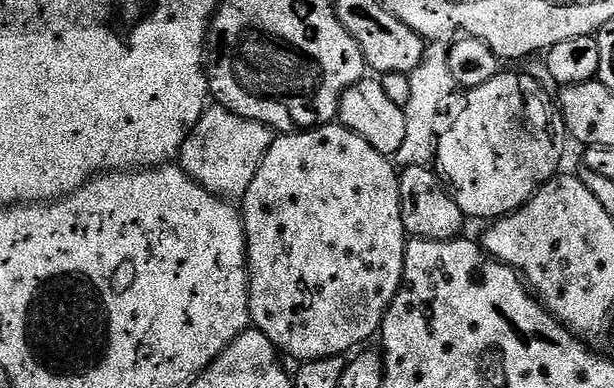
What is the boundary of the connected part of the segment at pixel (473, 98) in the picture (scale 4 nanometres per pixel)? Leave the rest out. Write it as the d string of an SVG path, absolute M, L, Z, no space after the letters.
M499 73L495 77L491 77L491 81L472 88L472 90L466 94L469 96L465 99L465 108L458 113L457 120L455 120L445 132L441 131L437 140L436 166L439 168L440 174L443 176L444 182L447 184L453 199L459 205L462 216L468 218L470 215L473 219L492 221L494 219L500 219L503 215L510 215L512 211L517 211L521 208L543 184L548 183L550 179L558 174L557 162L560 161L561 155L557 152L557 143L553 140L552 129L549 128L549 99L545 96L545 91L541 88L540 81L532 79L529 75L505 74L506 73Z

